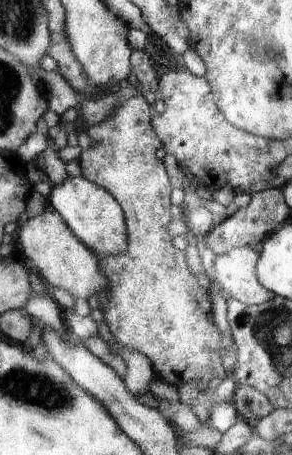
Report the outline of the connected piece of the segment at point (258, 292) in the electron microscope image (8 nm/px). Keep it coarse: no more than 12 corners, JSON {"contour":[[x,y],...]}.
{"contour":[[258,248],[216,256],[210,277],[248,306],[276,296],[259,283]]}

